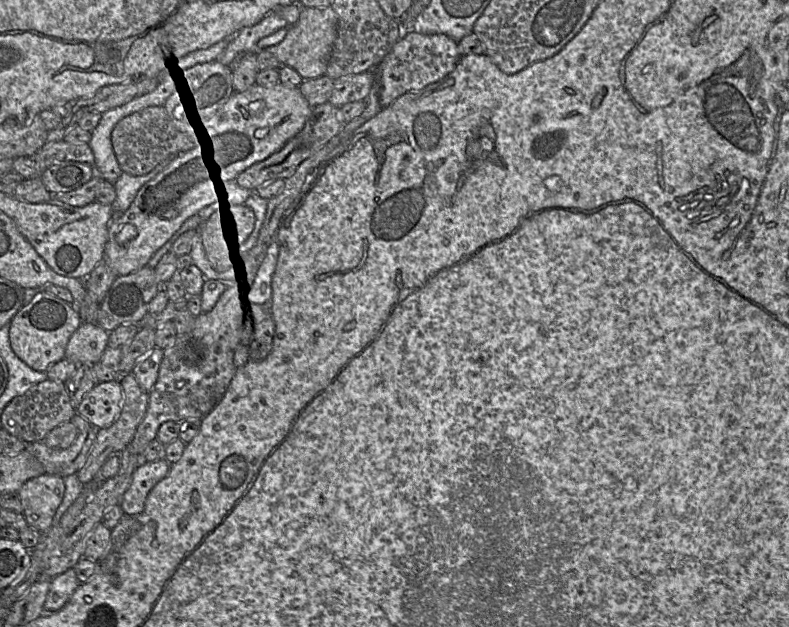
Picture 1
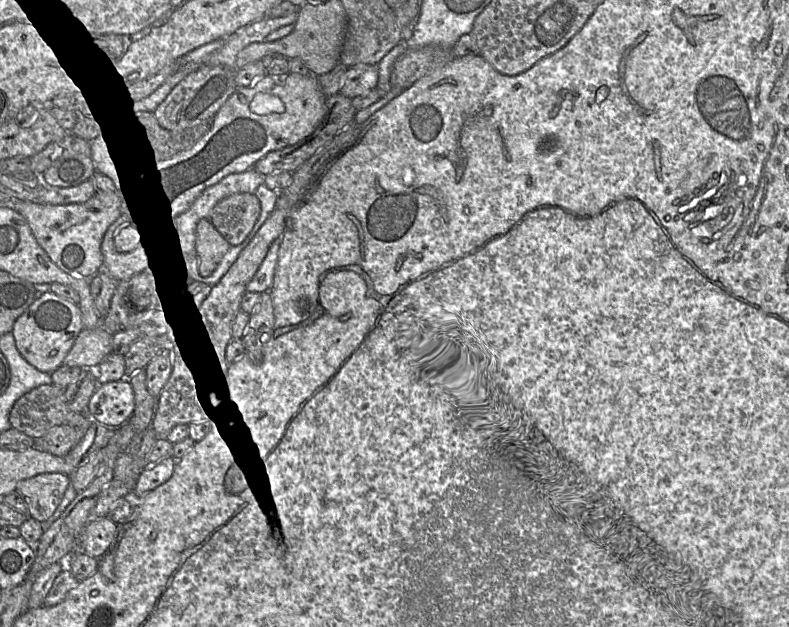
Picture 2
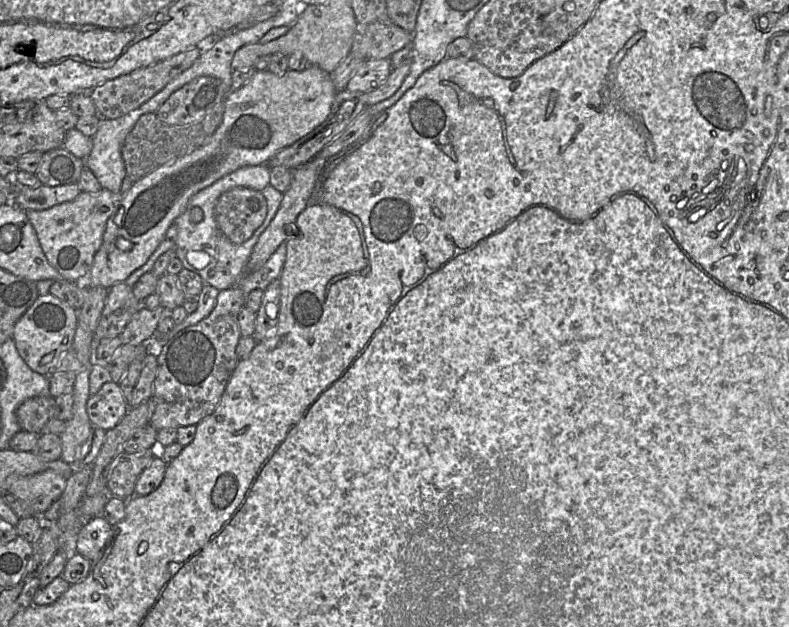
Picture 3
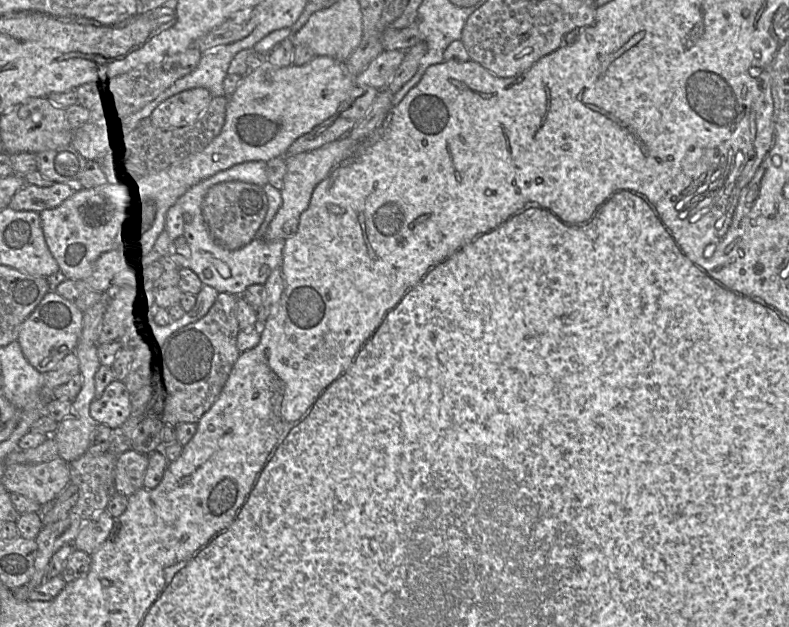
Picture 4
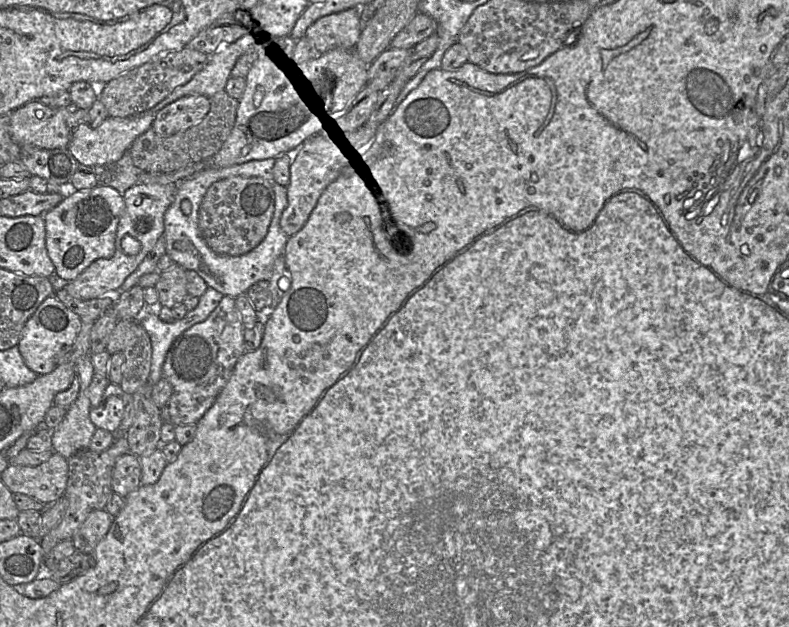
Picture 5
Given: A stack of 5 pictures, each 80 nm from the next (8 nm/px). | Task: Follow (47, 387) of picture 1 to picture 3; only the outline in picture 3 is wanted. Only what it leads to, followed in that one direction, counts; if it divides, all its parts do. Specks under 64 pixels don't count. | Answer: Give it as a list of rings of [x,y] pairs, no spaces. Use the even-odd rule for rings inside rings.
[[[32,397],[18,406],[16,419],[22,430],[41,434],[45,425],[54,419],[54,408],[54,397]]]

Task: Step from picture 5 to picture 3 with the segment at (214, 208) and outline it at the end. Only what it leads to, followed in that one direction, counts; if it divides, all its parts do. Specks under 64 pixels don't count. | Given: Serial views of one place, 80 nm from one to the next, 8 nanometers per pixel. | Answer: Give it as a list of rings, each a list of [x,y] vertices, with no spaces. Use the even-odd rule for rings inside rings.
[[[235,187],[224,192],[215,206],[219,229],[234,244],[247,241],[266,218],[267,200],[261,191]]]

